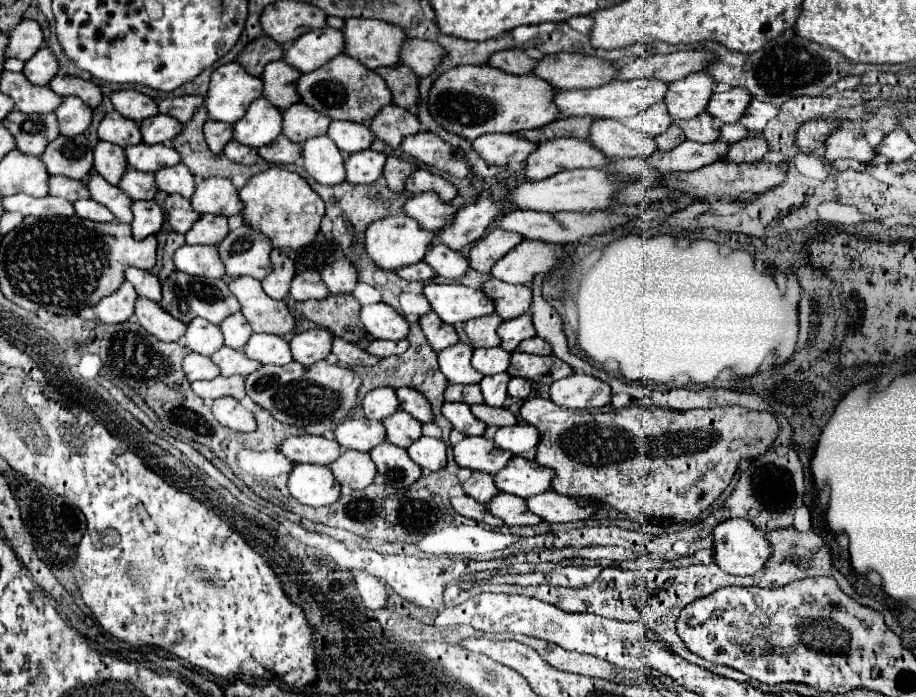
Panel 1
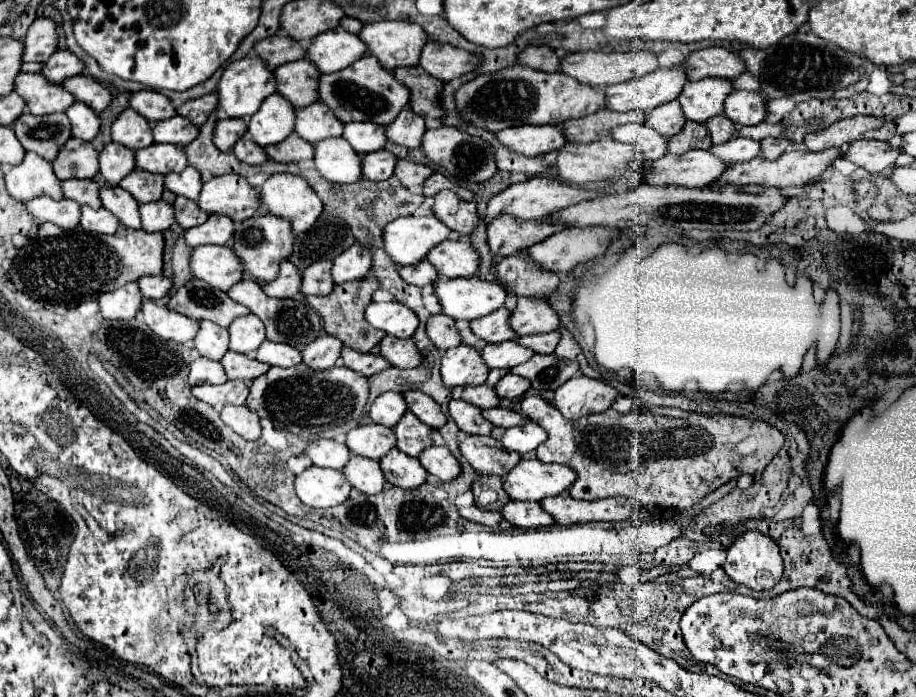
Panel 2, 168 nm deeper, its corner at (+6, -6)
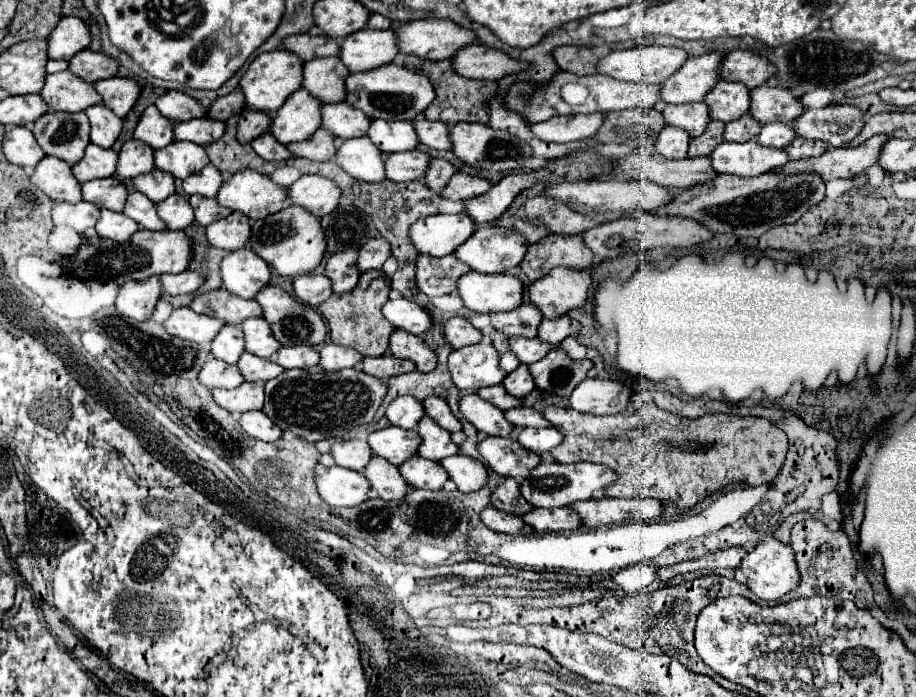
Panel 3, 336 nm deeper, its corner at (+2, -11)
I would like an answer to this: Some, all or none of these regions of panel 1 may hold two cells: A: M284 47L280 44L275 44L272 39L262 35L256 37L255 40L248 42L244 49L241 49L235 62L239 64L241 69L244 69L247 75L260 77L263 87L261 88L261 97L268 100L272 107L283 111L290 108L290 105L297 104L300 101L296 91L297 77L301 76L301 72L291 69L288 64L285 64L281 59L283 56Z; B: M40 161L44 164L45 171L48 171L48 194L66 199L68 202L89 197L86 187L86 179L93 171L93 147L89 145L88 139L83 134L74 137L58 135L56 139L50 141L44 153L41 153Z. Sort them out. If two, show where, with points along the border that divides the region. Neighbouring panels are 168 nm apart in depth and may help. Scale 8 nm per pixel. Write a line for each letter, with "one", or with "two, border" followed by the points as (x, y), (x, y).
A: two, border (280, 59), (270, 61), (260, 72), (260, 76)
B: two, border (49, 176), (65, 175), (72, 179), (85, 180)

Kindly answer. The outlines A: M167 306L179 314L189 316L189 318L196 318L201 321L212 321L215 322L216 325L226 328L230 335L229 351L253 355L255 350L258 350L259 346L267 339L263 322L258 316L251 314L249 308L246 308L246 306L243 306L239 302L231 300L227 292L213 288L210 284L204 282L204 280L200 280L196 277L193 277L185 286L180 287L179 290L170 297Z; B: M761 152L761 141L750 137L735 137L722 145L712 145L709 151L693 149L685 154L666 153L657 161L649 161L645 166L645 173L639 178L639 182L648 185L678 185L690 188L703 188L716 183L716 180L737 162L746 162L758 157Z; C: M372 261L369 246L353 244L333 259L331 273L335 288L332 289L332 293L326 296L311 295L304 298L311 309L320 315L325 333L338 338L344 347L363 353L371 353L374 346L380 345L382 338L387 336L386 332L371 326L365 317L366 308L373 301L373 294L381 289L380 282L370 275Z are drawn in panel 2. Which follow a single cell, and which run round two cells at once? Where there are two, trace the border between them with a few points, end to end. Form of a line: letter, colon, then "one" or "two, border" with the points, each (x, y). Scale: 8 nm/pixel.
A: two, border (250, 313), (239, 316), (226, 328)
B: two, border (708, 151), (721, 157), (730, 165)
C: two, border (369, 274), (360, 279), (343, 281), (335, 285)

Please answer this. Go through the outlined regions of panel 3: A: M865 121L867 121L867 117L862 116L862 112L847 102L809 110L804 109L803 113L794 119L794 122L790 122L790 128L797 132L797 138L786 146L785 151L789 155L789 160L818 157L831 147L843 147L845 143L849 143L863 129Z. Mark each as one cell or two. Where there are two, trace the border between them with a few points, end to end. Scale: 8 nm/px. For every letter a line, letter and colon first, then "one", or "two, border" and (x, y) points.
A: two, border (797, 136), (823, 140), (831, 146)

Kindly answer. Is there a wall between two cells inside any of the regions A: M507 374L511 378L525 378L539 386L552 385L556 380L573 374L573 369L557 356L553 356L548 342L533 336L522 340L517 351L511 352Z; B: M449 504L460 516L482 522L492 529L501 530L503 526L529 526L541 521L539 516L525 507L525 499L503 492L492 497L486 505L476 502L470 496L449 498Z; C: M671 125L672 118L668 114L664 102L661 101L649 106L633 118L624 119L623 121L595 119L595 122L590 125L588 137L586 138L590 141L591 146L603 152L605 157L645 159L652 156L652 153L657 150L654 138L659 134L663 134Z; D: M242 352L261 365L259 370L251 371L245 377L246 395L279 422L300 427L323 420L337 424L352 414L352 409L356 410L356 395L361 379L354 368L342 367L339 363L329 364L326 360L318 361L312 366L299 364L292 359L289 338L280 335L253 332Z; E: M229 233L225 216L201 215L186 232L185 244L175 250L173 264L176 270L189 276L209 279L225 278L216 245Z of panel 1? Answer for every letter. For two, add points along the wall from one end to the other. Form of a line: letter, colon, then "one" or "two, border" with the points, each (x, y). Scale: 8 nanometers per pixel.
A: two, border (517, 351), (535, 355), (551, 353)
B: two, border (485, 505), (493, 515), (503, 521), (504, 525)
C: two, border (623, 121), (626, 126), (642, 131), (653, 138)
D: two, border (293, 361), (283, 365), (276, 363), (263, 363), (261, 365)
E: two, border (185, 244), (213, 244), (215, 246)

